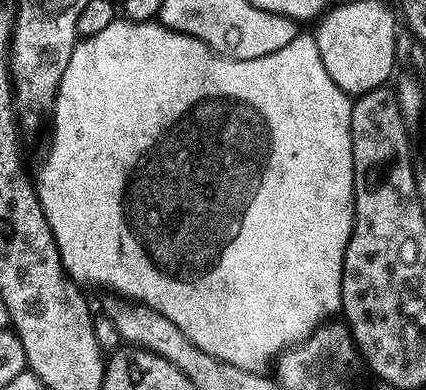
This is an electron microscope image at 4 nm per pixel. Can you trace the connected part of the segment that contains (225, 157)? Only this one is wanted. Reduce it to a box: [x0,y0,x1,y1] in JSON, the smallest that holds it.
[36,20,354,371]

